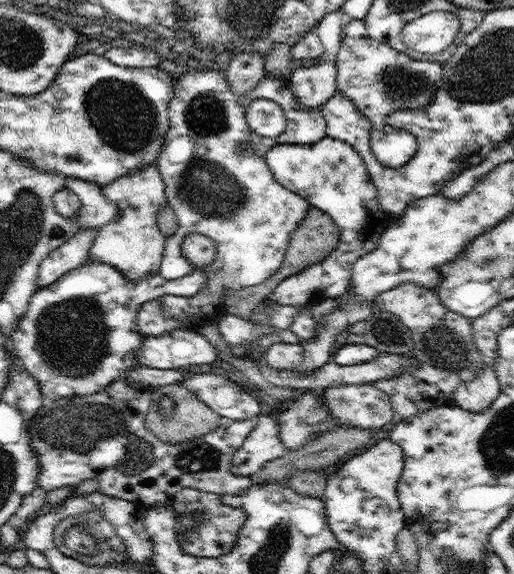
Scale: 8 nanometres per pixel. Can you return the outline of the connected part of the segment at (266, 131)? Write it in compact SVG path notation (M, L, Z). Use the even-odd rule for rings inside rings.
M263 98L249 103L246 120L251 131L266 138L284 133L287 122L282 107L276 101Z

